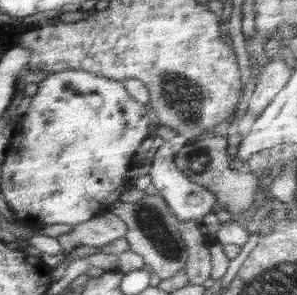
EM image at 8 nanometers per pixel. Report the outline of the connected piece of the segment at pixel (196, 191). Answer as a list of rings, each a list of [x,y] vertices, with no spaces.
[[[164,140],[155,152],[150,162],[150,183],[155,186],[159,192],[159,196],[163,202],[172,210],[175,218],[182,222],[188,220],[196,220],[200,222],[206,214],[210,214],[215,206],[217,206],[217,196],[212,189],[208,189],[206,185],[200,185],[192,182],[175,164],[174,156],[176,152],[172,149],[170,140]]]

